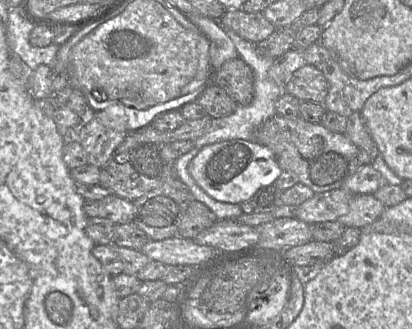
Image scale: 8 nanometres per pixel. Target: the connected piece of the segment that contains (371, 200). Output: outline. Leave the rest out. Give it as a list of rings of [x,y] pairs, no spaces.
[[[355,194],[347,213],[337,220],[345,227],[363,228],[377,220],[385,209],[385,205],[373,194]]]

